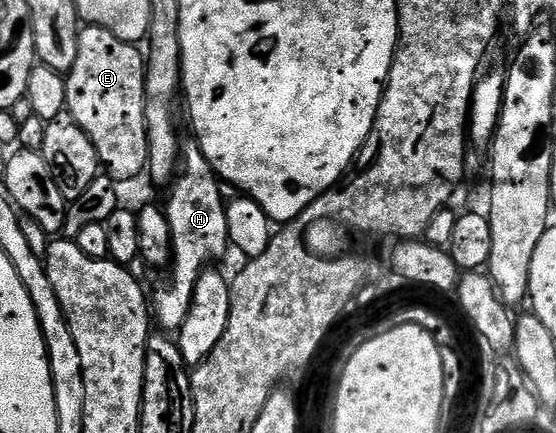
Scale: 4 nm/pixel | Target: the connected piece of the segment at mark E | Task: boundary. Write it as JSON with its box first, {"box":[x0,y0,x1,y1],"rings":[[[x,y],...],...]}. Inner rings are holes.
{"box":[65,25,149,184],"rings":[[[86,25],[79,36],[79,52],[75,64],[65,75],[67,100],[65,108],[70,118],[87,132],[91,144],[95,144],[97,158],[108,177],[124,184],[146,173],[149,164],[149,141],[145,123],[145,56],[134,43],[119,40],[107,28]]]}

